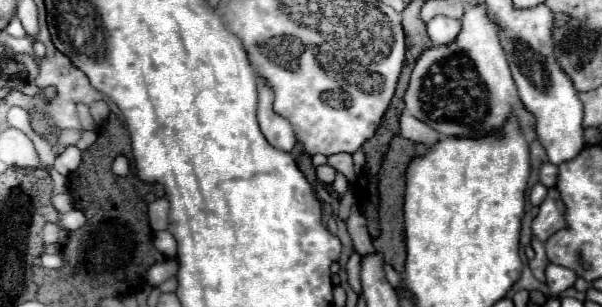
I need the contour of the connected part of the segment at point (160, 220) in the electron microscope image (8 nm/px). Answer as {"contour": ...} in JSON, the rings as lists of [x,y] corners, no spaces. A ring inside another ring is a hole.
{"contour":[[[159,198],[149,204],[149,224],[153,230],[165,230],[167,228],[167,216],[169,216],[169,202],[165,198]]]}

